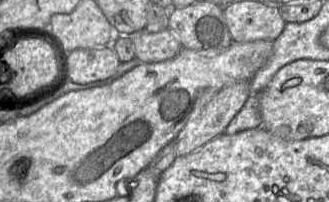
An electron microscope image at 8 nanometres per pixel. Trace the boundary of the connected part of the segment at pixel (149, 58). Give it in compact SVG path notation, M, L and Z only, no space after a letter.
M169 29L157 33L142 30L131 38L135 48L135 58L141 63L170 60L182 49L179 39Z

